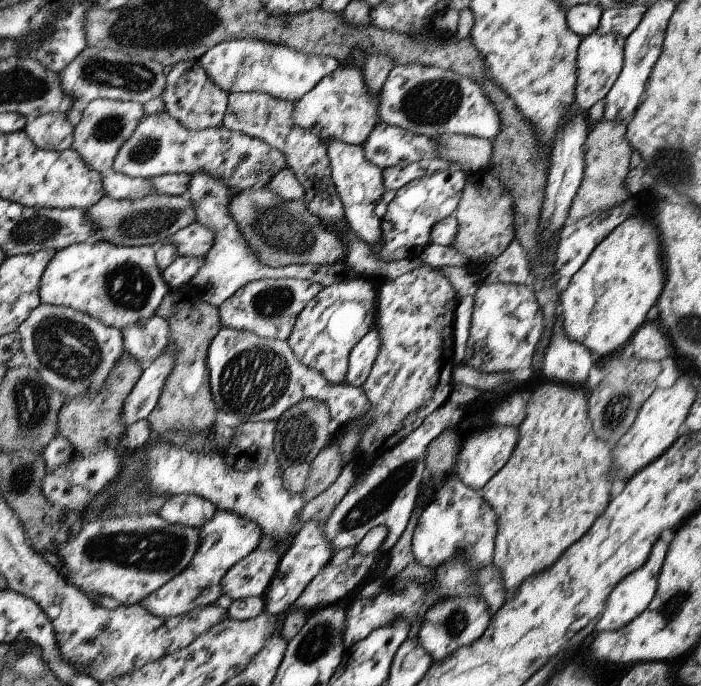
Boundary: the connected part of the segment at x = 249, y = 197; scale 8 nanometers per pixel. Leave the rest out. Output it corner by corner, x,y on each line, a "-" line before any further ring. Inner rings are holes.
268,184
262,188
236,191
227,208
258,260
269,267
291,264
327,265
344,258
346,248
340,236
329,231
318,219
313,219
304,203
280,200

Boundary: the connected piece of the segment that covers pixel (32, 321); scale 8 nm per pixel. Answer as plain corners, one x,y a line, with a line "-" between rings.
40,303
19,326
25,364
38,371
44,382
66,397
97,391
126,351
123,332
88,313
62,305

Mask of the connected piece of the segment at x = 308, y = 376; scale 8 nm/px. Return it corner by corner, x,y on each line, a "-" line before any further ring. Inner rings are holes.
222,327
207,350
210,390
217,408
234,412
240,420
276,421
301,400
312,399
329,406
333,434
365,416
370,403
364,389
348,383
330,384
316,369
304,366
287,341
269,339
256,333

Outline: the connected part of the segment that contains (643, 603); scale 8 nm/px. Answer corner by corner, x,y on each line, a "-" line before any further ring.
671,532
662,534
660,538
656,539
647,561
639,569
627,574
612,589
612,592
608,595
604,612
596,625
596,633
623,628
623,626
631,623
641,612
644,612
645,608
648,608
648,604
650,604
657,589
658,574
660,574
664,558
666,558
670,540
672,540

